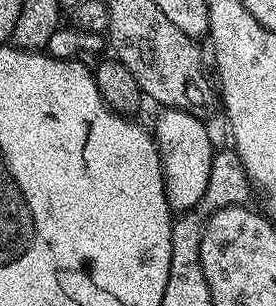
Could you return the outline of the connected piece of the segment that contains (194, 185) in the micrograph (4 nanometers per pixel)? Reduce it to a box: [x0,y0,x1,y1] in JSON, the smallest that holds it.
[153,109,215,213]

